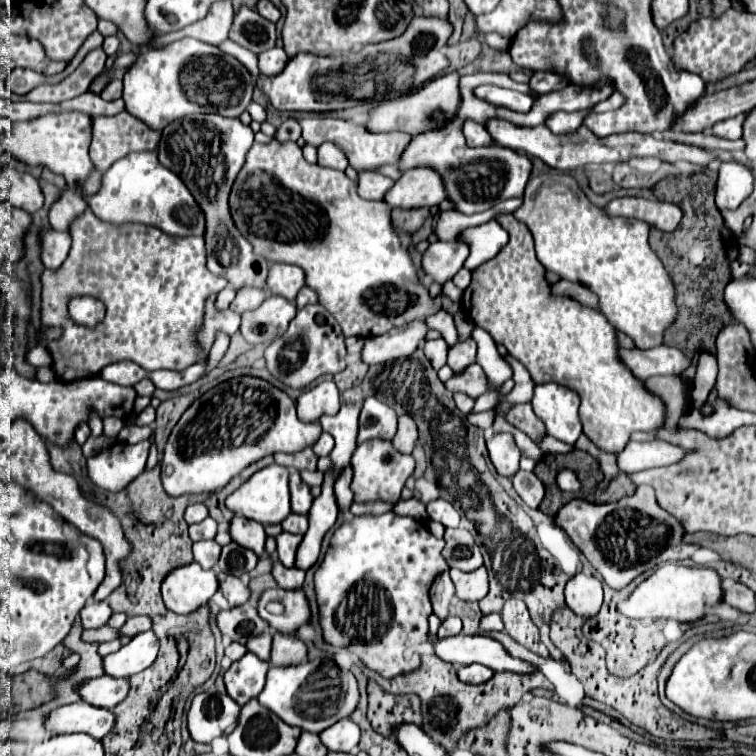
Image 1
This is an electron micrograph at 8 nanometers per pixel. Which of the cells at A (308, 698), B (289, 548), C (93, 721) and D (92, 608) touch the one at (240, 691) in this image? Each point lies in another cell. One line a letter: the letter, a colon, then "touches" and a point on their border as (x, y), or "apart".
A: touches (265, 681)
B: apart
C: apart
D: apart

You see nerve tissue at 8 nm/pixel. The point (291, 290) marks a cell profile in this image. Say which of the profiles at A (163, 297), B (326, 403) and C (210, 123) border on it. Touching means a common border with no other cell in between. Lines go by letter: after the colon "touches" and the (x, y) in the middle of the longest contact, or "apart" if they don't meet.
A: apart
B: apart
C: touches (267, 274)

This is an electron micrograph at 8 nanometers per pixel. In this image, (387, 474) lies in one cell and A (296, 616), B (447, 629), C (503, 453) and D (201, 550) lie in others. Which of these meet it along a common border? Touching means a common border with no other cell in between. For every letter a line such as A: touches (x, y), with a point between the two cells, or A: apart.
A: apart
B: apart
C: apart
D: apart

